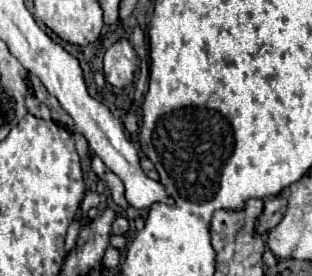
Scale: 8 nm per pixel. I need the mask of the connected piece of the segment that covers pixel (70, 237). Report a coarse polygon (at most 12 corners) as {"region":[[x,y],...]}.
{"region":[[75,220],[65,236],[66,255],[75,247],[82,224]]}

